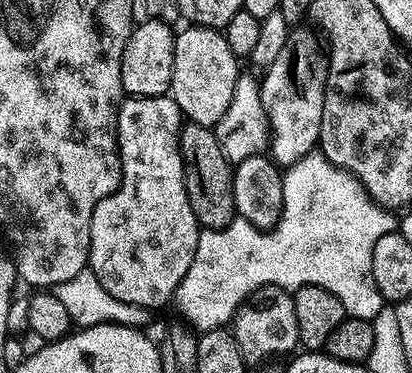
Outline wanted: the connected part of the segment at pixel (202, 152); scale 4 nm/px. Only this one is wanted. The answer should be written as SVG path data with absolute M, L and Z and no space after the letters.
M186 123L181 129L181 157L185 163L185 185L187 198L191 202L191 210L195 210L195 218L202 229L225 228L237 216L235 194L233 193L233 169L229 159L223 154L216 131L198 124Z

